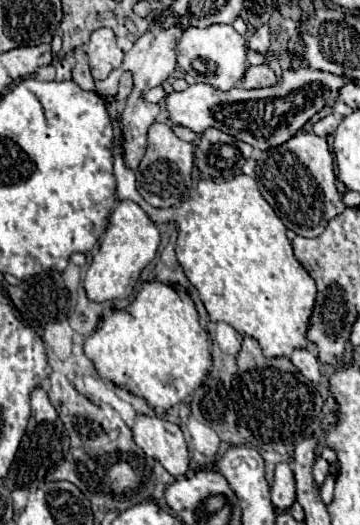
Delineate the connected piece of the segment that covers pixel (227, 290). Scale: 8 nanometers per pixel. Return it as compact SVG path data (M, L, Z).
M105 99L105 105L115 129L113 159L117 197L139 203L153 221L175 219L179 227L177 259L187 279L199 291L211 321L229 323L241 335L245 333L257 339L265 357L289 357L295 349L309 349L307 329L317 287L313 277L295 259L291 241L285 235L285 225L263 199L257 181L247 175L237 175L223 183L199 181L195 197L183 201L181 207L153 209L137 193L135 173L123 163L119 151L121 119L117 103Z

